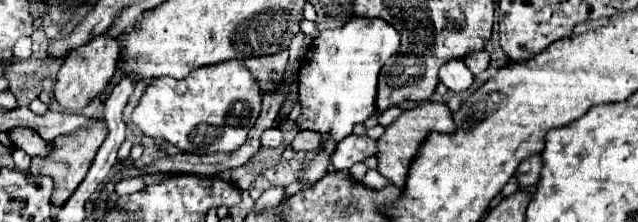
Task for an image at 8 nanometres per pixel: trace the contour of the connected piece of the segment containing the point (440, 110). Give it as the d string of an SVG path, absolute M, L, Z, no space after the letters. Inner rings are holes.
M426 102L420 104L412 110L406 110L400 114L398 120L394 120L390 126L386 126L384 134L378 138L378 172L386 176L390 182L394 182L398 188L404 188L406 182L406 172L416 156L416 150L420 144L426 140L430 132L454 132L454 120L452 120L452 110L442 104L442 102Z

